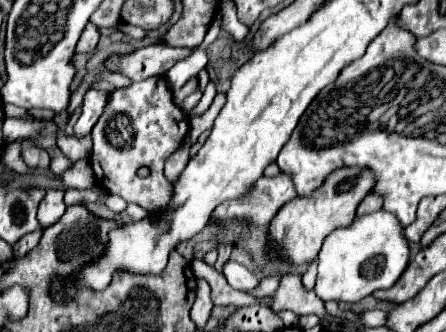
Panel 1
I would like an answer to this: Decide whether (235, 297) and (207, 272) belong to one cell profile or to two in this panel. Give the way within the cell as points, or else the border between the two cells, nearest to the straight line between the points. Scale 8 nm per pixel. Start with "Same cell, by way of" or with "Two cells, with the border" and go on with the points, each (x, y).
Same cell, by way of (216, 293)

